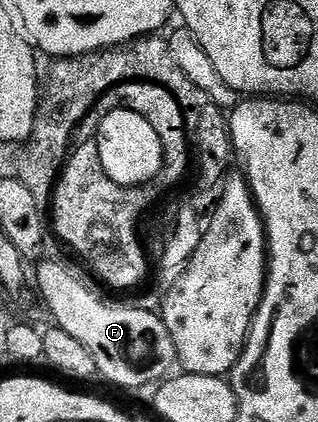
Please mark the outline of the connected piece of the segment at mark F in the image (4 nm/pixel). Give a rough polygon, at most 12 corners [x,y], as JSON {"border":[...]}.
{"border":[[48,259],[51,322],[116,387],[156,385],[178,360],[163,318],[91,291]]}

